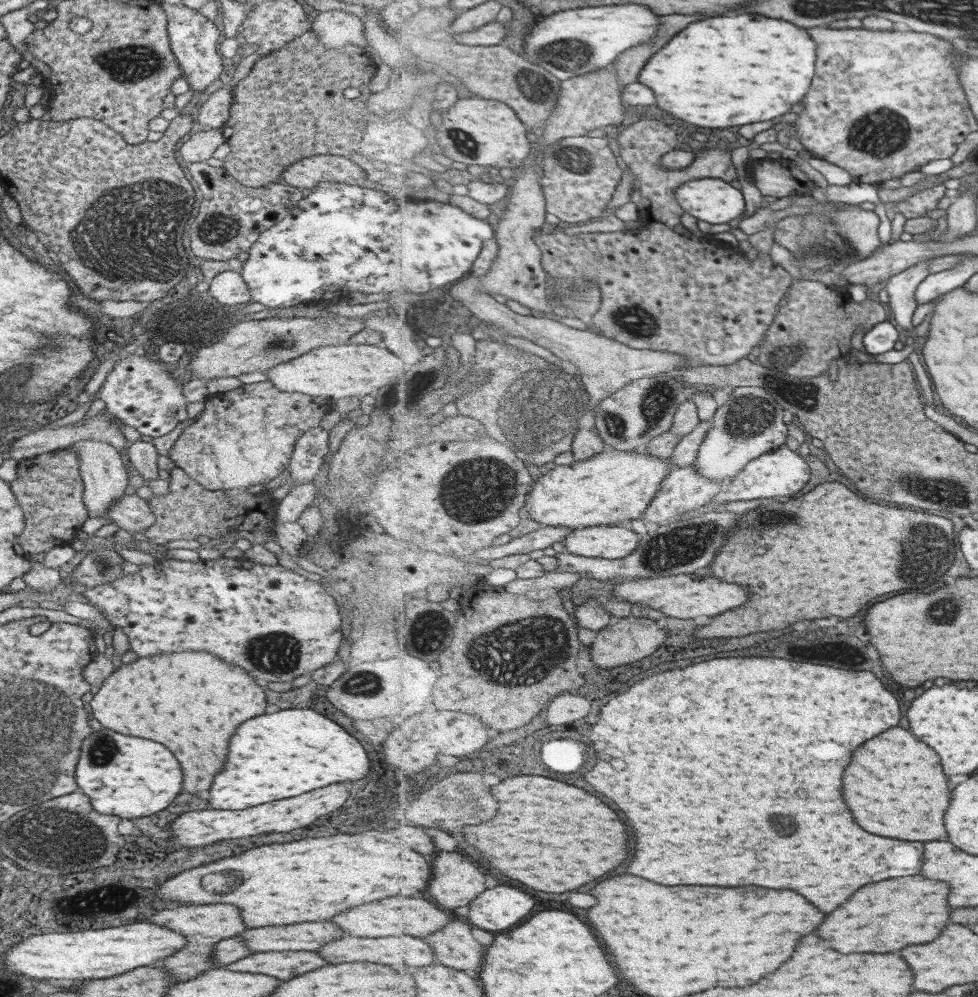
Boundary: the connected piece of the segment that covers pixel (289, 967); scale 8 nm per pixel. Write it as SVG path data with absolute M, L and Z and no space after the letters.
M260 952L241 957L223 965L223 968L231 972L264 974L289 980L289 976L299 976L325 964L327 962L315 952Z

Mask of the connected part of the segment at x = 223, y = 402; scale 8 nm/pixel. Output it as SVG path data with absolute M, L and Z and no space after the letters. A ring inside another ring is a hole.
M261 381L251 384L240 384L233 390L215 393L205 399L204 409L193 421L182 429L168 457L177 467L183 469L189 478L195 480L207 490L234 489L239 492L254 484L263 484L279 476L288 468L291 450L295 442L309 429L316 427L322 416L329 414L334 401L317 396L297 396L297 394L281 394L274 384Z

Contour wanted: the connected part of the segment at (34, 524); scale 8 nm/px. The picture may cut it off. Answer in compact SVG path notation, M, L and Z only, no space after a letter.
M54 450L33 458L21 459L16 464L16 477L8 485L24 516L24 529L18 543L27 555L46 553L53 546L74 544L76 532L88 517L82 500L84 484L79 474L75 451Z

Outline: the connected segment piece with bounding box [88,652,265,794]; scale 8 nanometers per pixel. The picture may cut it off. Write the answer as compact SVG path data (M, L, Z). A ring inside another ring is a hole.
M162 652L153 656L139 656L133 663L121 664L94 691L88 705L94 718L103 728L121 732L125 736L141 736L145 740L163 742L181 766L183 792L187 794L209 790L213 776L225 764L231 730L235 730L241 722L253 716L265 714L263 690L241 668L231 668L229 664L217 660L207 652Z

